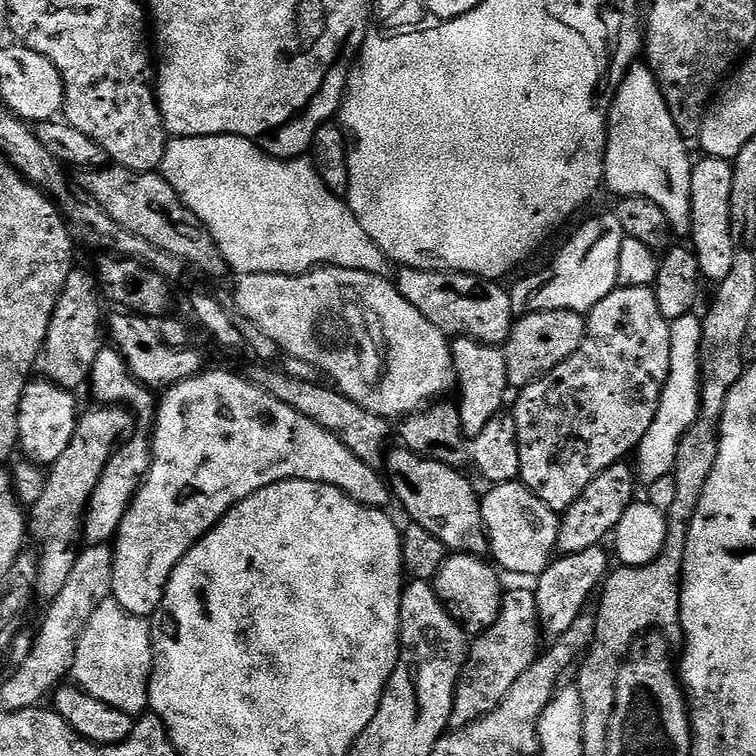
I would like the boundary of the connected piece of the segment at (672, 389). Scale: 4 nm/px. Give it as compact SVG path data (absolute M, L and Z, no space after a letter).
M689 314L671 321L668 380L664 383L654 422L650 422L650 430L646 430L634 453L634 472L641 485L656 484L667 472L669 475L675 469L680 439L700 417L700 343L703 333L704 326L699 315Z

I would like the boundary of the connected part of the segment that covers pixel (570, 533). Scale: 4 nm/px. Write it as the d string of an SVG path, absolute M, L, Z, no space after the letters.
M621 462L602 470L602 474L598 474L598 478L594 478L594 482L590 482L590 486L586 486L586 490L582 490L578 499L559 517L557 553L566 556L578 554L578 550L603 545L603 540L615 533L618 522L622 522L622 514L626 514L626 510L637 499L638 480L633 469L626 465Z

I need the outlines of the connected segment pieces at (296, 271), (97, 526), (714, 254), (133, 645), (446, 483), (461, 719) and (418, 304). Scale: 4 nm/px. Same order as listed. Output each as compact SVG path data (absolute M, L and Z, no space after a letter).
M186 136L183 138L169 139L168 149L164 151L164 160L160 163L159 171L167 180L173 191L180 196L180 203L188 209L192 215L200 219L200 223L207 228L212 240L220 247L220 253L224 255L229 269L233 273L249 276L250 274L282 274L283 276L298 276L302 272L310 272L313 268L321 266L331 266L334 268L353 268L363 272L383 273L384 267L389 267L390 261L383 252L380 251L373 240L360 228L360 223L356 221L353 214L343 199L340 200L320 181L320 176L316 173L314 165L308 158L293 158L291 160L281 160L267 156L260 151L252 141L241 136Z
M115 346L101 347L98 358L94 358L90 377L91 388L97 405L126 406L132 413L135 424L134 431L113 452L106 470L102 470L102 478L98 478L98 486L94 486L94 494L84 512L82 525L82 540L85 545L108 544L115 541L122 518L126 518L126 510L132 505L132 500L152 465L152 429L158 407L153 393L132 377L124 355Z
M704 158L692 170L692 231L691 251L696 254L701 277L705 281L719 282L730 274L734 258L738 255L737 241L732 235L730 218L730 190L732 189L732 164L727 160Z
M114 599L101 602L80 635L70 674L83 691L98 701L128 715L141 715L148 705L148 682L152 671L151 625L147 619L130 616Z
M400 446L385 459L390 472L393 495L400 500L408 517L432 537L438 538L445 549L458 554L485 557L489 541L482 522L481 501L471 484L453 465L439 463Z
M531 587L505 591L500 601L500 613L485 632L471 641L468 655L461 667L460 677L454 690L449 725L453 729L465 728L478 718L490 714L510 694L510 686L530 670L542 651L542 633L536 593Z
M406 267L397 272L400 273L394 276L394 283L402 298L445 336L500 346L512 332L512 297L507 287L499 288L499 283L466 276L463 272L419 272L417 268Z

